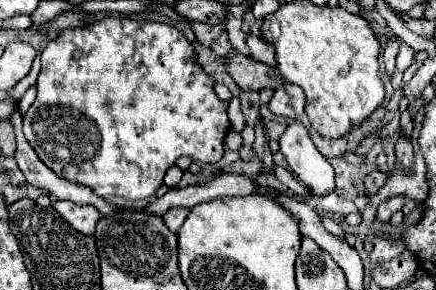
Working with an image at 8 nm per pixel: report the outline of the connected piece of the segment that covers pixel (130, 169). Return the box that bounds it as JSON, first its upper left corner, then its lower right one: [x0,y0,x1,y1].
[23,17,229,201]

